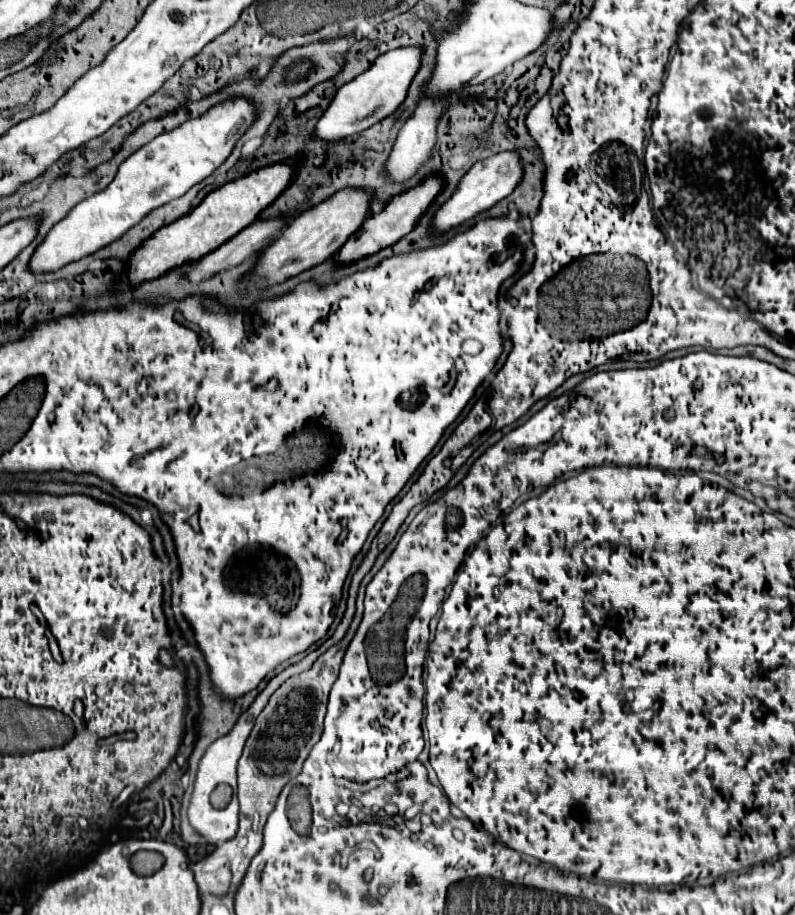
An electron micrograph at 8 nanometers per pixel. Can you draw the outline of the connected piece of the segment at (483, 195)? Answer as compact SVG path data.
M503 151L503 153L495 153L483 161L477 161L461 179L457 191L451 195L451 199L437 211L435 219L433 219L433 227L437 233L443 233L455 225L461 225L463 221L487 211L489 207L493 207L497 201L505 199L523 179L523 161L521 155L517 155L517 151Z

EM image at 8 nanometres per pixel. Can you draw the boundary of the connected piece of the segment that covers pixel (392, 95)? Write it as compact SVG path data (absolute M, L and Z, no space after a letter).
M415 45L393 49L381 55L365 73L345 83L341 89L337 89L335 99L331 101L329 109L323 113L323 117L317 123L315 135L327 141L337 141L341 137L361 133L373 127L375 123L379 123L381 119L385 119L387 115L391 115L405 101L407 89L413 77L417 75L417 71L421 69L421 59L423 59L423 51L421 47Z

